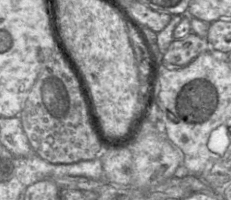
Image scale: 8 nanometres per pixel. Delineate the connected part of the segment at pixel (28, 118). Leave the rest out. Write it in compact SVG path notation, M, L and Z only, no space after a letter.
M57 49L39 74L19 117L33 153L49 163L93 160L105 148L89 121L79 83Z

